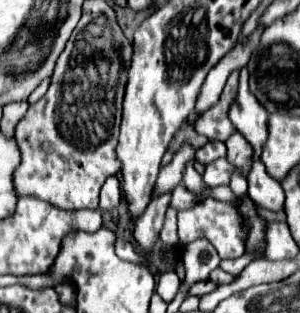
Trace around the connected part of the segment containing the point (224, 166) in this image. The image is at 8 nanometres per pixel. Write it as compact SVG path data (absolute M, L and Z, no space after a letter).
M226 158L214 160L214 162L206 164L204 182L206 182L208 186L222 186L222 184L228 184L228 178L230 178L232 172L234 172L234 166L228 164Z

